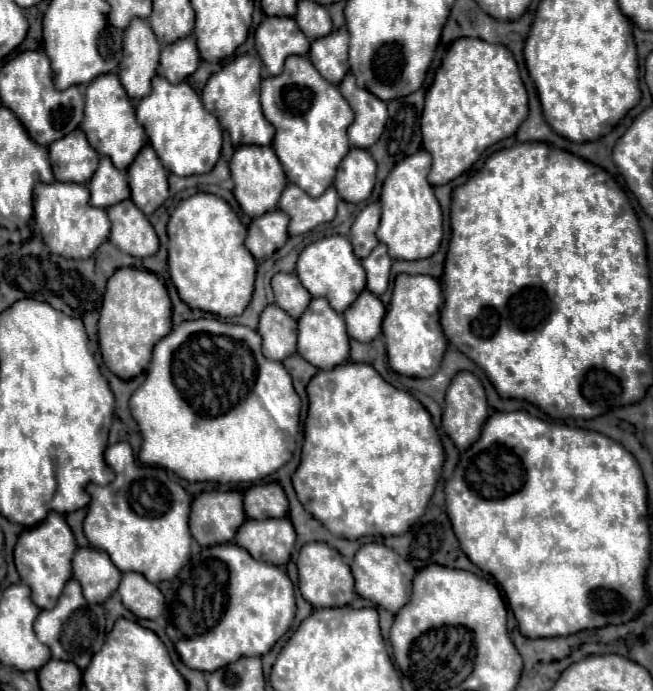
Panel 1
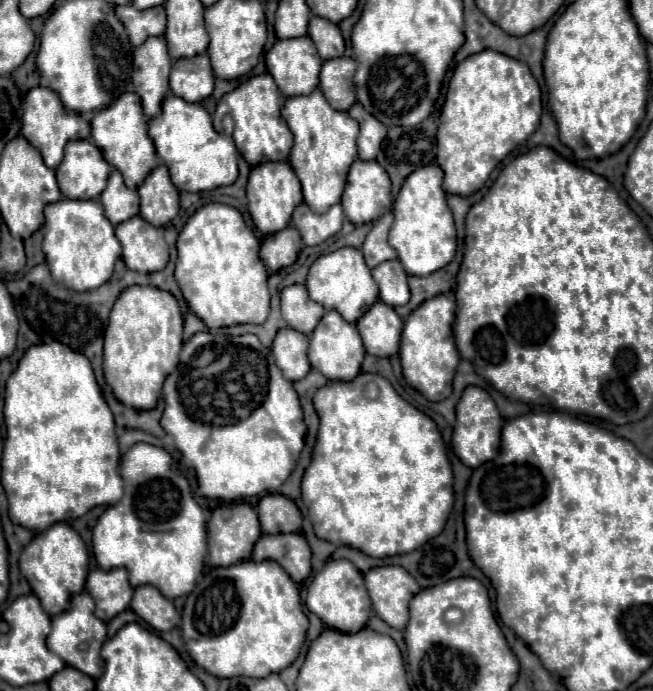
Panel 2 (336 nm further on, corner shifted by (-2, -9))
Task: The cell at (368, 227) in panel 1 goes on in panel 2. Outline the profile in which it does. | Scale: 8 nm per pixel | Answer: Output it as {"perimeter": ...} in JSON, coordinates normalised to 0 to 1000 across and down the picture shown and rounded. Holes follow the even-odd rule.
{"perimeter":[[[591,307],[588,313],[582,313],[573,321],[570,333],[564,336],[564,342],[557,347],[557,356],[554,356],[554,368],[557,368],[557,376],[560,376],[564,388],[573,388],[582,379],[606,373],[606,362],[594,353],[594,336],[597,336],[600,318],[603,318],[600,307]]]}

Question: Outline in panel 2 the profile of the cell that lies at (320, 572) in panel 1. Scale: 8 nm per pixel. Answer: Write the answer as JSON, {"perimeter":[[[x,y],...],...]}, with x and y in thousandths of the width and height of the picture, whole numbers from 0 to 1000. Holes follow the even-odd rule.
{"perimeter":[[[502,810],[496,816],[496,822],[481,834],[481,842],[472,851],[469,877],[502,909],[511,909],[521,915],[548,915],[551,909],[560,906],[570,886],[570,874],[557,848],[557,834],[533,810]]]}

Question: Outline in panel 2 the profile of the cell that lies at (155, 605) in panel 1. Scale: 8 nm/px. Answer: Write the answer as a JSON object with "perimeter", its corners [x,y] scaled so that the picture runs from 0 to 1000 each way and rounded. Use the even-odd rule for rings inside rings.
{"perimeter":[[[230,845],[205,851],[205,865],[199,880],[242,915],[263,912],[276,900],[276,889],[270,886],[263,868],[251,863],[245,868],[242,851],[233,851]]]}

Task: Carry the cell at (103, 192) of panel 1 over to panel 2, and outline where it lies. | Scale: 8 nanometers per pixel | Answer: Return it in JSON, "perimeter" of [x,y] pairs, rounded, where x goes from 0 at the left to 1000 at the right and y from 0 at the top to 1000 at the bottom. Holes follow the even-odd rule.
{"perimeter":[[[172,246],[168,258],[165,258],[165,269],[153,281],[153,292],[159,298],[159,310],[165,313],[165,318],[175,327],[202,315],[202,313],[208,313],[211,304],[214,304],[208,275],[193,272],[184,249],[178,249],[178,246]]]}

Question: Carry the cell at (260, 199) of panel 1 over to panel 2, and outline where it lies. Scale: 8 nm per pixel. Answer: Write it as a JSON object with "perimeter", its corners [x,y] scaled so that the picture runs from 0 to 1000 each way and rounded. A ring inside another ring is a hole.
{"perimeter":[[[417,234],[417,237],[395,237],[386,243],[377,266],[377,287],[380,287],[380,307],[389,318],[389,327],[401,339],[417,339],[435,333],[444,324],[444,313],[450,301],[462,292],[459,260],[447,249],[441,234]]]}

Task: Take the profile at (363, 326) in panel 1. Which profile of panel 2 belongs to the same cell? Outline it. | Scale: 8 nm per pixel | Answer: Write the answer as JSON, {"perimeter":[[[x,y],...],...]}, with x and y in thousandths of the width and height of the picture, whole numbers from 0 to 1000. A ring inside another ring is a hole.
{"perimeter":[[[576,437],[548,466],[548,480],[557,492],[557,504],[570,515],[600,515],[609,509],[616,460],[603,452],[600,443]]]}

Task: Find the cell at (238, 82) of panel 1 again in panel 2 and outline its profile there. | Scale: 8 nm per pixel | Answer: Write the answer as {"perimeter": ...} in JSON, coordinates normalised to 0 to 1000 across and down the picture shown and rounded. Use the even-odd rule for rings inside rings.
{"perimeter":[[[410,104],[386,110],[377,122],[371,122],[368,127],[361,127],[358,133],[346,136],[328,162],[328,185],[334,191],[340,191],[340,174],[346,168],[355,171],[358,185],[355,185],[355,200],[361,208],[361,217],[371,223],[371,229],[383,237],[401,237],[401,234],[417,234],[417,232],[441,232],[450,197],[438,179],[438,174],[429,168],[429,156],[432,156],[435,142],[429,139],[423,119],[417,116],[417,110],[410,110]]]}

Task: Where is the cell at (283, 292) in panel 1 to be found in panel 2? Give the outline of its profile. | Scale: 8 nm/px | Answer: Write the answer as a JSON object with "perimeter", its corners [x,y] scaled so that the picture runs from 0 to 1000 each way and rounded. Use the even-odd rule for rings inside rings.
{"perimeter":[[[459,411],[438,414],[429,423],[429,440],[432,440],[432,457],[441,466],[441,472],[466,483],[475,483],[490,466],[490,457],[496,454],[496,446],[478,437],[469,417]]]}

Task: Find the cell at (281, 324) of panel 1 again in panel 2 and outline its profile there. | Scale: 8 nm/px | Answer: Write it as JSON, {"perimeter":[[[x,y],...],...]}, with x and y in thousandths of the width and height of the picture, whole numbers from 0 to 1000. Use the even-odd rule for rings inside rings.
{"perimeter":[[[450,475],[426,478],[417,498],[417,512],[423,518],[423,530],[432,535],[438,550],[453,553],[472,541],[475,527],[469,509],[472,509],[469,483],[453,480]]]}

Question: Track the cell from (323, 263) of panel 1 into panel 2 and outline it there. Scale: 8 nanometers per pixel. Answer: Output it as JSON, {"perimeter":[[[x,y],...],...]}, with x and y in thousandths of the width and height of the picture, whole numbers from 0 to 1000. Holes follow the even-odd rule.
{"perimeter":[[[518,359],[484,373],[472,391],[469,417],[478,434],[493,440],[499,449],[518,449],[533,466],[545,466],[579,434],[579,414],[570,405],[570,397],[548,359]]]}

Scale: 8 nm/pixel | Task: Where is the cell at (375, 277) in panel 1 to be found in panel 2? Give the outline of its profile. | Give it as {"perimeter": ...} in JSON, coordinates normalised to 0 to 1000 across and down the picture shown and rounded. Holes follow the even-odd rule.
{"perimeter":[[[594,376],[570,391],[570,399],[582,417],[582,434],[594,443],[616,443],[628,434],[628,420],[622,411],[625,397],[619,394],[613,376]]]}

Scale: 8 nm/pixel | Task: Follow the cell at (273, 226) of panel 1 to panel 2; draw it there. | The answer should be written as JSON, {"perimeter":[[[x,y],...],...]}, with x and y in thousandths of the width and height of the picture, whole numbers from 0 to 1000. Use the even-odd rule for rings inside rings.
{"perimeter":[[[441,327],[429,336],[410,339],[398,359],[398,373],[410,385],[413,394],[423,394],[435,385],[444,385],[453,379],[459,362],[459,339],[453,330]]]}

